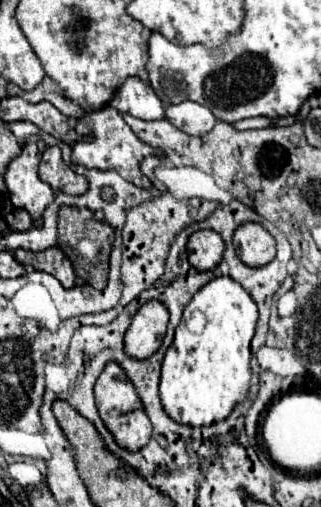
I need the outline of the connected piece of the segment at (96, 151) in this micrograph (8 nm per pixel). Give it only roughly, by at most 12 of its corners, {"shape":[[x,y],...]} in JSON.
{"shape":[[112,106],[88,112],[72,162],[142,186],[140,162],[162,156]]}

